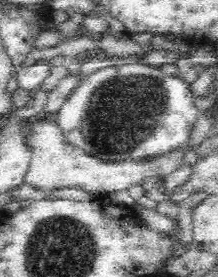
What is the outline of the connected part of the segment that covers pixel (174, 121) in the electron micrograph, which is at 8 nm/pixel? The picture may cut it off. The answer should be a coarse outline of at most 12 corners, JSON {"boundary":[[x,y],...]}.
{"boundary":[[128,63],[82,77],[55,117],[101,161],[185,147],[190,86]]}

